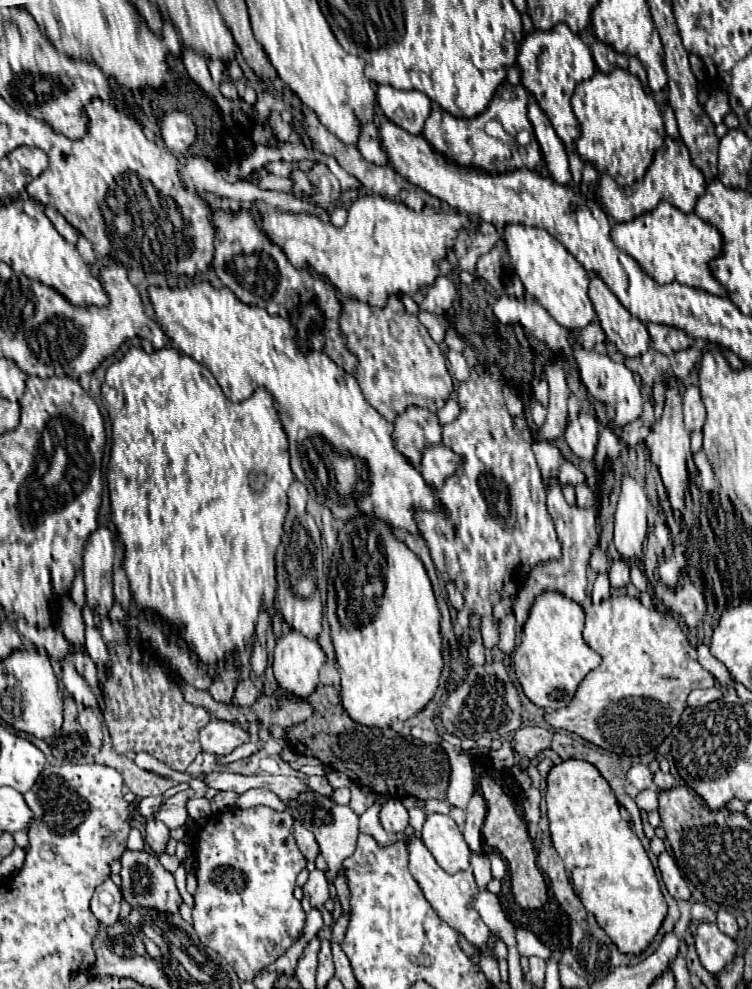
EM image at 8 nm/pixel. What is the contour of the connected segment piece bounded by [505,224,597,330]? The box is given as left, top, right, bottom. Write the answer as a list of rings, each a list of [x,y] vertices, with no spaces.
[[[523,224],[505,226],[505,242],[511,262],[525,286],[525,290],[539,300],[539,304],[567,330],[581,330],[595,322],[597,314],[587,296],[589,276],[585,268],[567,252],[567,248],[547,230]]]

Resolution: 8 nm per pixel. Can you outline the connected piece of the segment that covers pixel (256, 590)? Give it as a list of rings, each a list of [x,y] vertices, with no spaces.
[[[141,346],[129,348],[129,352],[113,362],[106,370],[102,384],[102,402],[109,412],[109,420],[113,424],[113,446],[111,446],[107,480],[110,493],[111,512],[117,532],[125,544],[125,572],[131,584],[131,592],[135,604],[139,608],[151,608],[167,622],[179,626],[181,638],[191,644],[193,652],[203,664],[217,664],[219,658],[225,658],[231,650],[243,650],[255,632],[255,622],[259,616],[259,608],[273,608],[277,580],[275,580],[275,548],[281,544],[283,524],[287,518],[287,488],[295,482],[295,476],[289,466],[289,450],[287,450],[287,434],[283,430],[279,412],[275,408],[275,398],[269,390],[257,388],[255,394],[243,404],[235,406],[221,392],[219,384],[213,378],[203,378],[201,368],[189,356],[179,354],[171,346],[155,350],[147,354]]]

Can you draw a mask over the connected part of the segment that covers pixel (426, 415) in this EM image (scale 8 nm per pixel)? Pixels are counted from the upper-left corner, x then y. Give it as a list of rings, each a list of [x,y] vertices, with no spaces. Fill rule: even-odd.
[[[409,406],[393,422],[393,442],[411,466],[419,466],[421,448],[441,444],[441,424],[437,416],[419,406]]]

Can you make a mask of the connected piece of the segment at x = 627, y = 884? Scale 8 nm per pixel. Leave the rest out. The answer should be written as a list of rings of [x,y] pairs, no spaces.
[[[565,760],[551,768],[547,778],[547,816],[551,828],[551,840],[557,854],[565,862],[565,870],[571,878],[573,890],[597,920],[597,924],[607,932],[611,942],[623,954],[639,956],[649,948],[655,940],[665,916],[667,916],[667,902],[663,900],[655,868],[641,844],[641,840],[631,830],[629,822],[621,818],[619,804],[613,796],[611,786],[607,780],[597,772],[595,766],[583,760]]]

